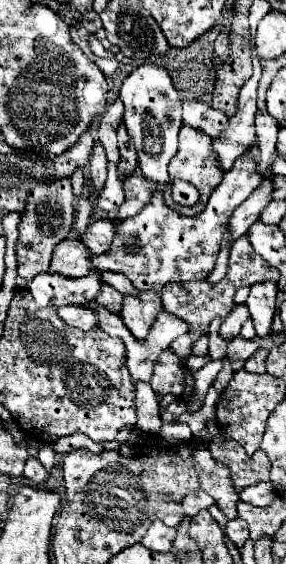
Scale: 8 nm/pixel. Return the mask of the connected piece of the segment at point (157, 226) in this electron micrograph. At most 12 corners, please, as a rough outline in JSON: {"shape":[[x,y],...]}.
{"shape":[[241,155],[207,207],[185,217],[163,191],[117,225],[101,271],[139,291],[207,279],[223,229],[261,181]]}

